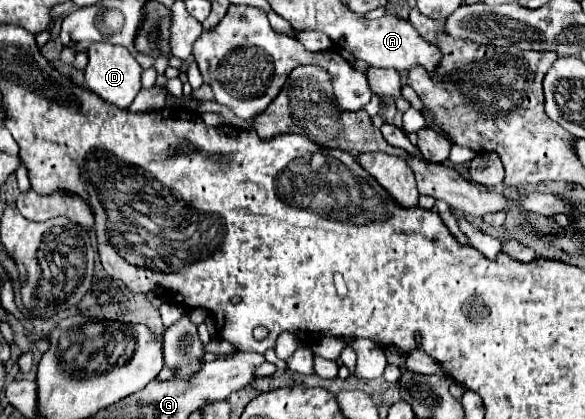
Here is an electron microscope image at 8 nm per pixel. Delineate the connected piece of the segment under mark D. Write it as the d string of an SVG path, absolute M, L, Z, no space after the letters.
M91 43L87 49L87 55L89 55L89 63L83 71L87 89L91 89L103 101L119 109L127 109L141 89L141 67L135 61L135 57L127 49L111 43Z

